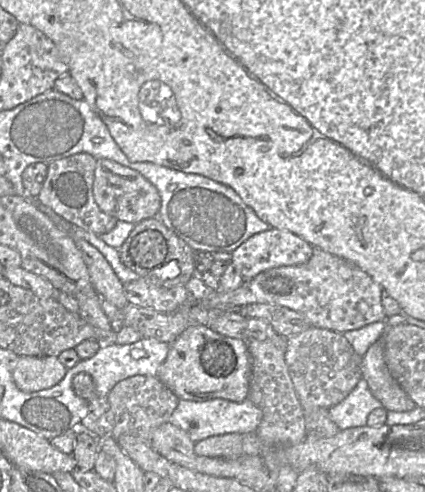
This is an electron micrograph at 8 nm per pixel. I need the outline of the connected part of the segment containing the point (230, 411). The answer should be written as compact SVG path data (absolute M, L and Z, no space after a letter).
M222 398L204 401L180 399L169 418L169 423L187 432L195 443L210 436L226 433L256 432L262 417L262 410L248 398L242 402L233 402Z

